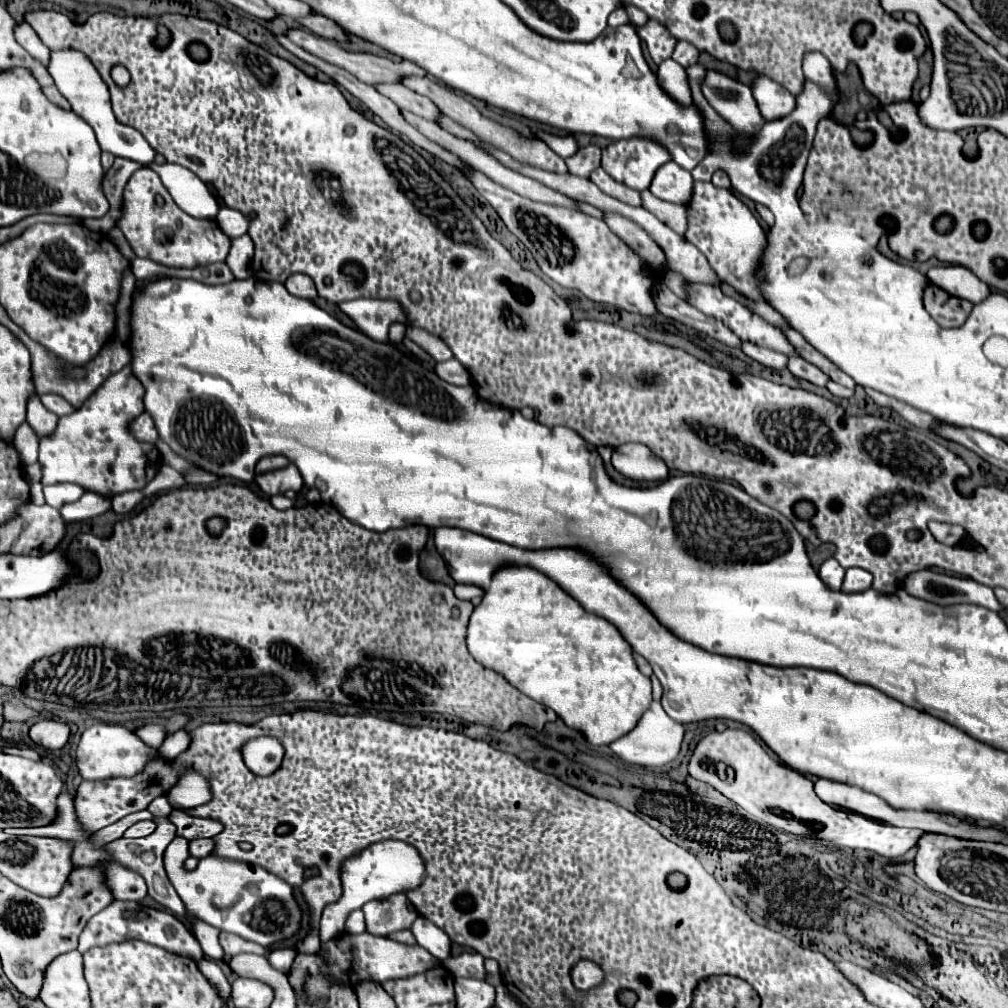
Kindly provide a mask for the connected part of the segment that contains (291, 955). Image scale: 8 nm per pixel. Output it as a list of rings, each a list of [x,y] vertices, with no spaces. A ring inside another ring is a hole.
[[[279,947],[279,949],[273,949],[269,953],[267,961],[269,961],[271,967],[275,967],[275,969],[279,969],[283,973],[289,973],[295,957],[297,957],[297,951],[293,947]]]

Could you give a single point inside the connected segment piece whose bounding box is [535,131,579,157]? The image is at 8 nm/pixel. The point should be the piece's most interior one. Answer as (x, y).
(565, 145)

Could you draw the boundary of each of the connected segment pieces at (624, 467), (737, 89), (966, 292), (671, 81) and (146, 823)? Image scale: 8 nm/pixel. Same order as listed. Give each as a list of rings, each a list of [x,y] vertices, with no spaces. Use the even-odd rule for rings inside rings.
[[[627,443],[617,449],[613,449],[611,457],[613,467],[629,479],[667,479],[669,469],[667,465],[655,457],[649,447],[639,445],[639,443]]]
[[[713,69],[705,71],[705,77],[699,85],[709,105],[737,131],[755,133],[763,127],[763,119],[757,111],[749,85],[743,85],[741,81]]]
[[[963,265],[933,267],[929,269],[927,277],[931,283],[937,283],[939,287],[945,287],[945,291],[951,291],[951,295],[971,299],[973,303],[981,303],[991,291],[971,269]]]
[[[665,59],[659,65],[657,77],[661,79],[661,85],[665,85],[665,91],[673,95],[679,103],[691,103],[691,87],[689,87],[689,77],[683,65],[679,65],[673,59]]]
[[[141,819],[141,821],[133,823],[133,825],[127,829],[127,835],[131,835],[131,837],[137,837],[137,835],[147,835],[147,833],[151,833],[151,831],[153,831],[153,827],[155,827],[153,819],[151,819],[151,821],[149,821],[149,819]]]

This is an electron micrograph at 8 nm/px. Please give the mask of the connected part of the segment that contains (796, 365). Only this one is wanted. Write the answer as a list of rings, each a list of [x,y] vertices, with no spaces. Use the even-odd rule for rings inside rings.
[[[789,359],[789,371],[799,377],[799,379],[805,379],[813,385],[819,385],[819,387],[825,387],[831,379],[827,373],[823,373],[819,367],[807,363],[805,359]]]

